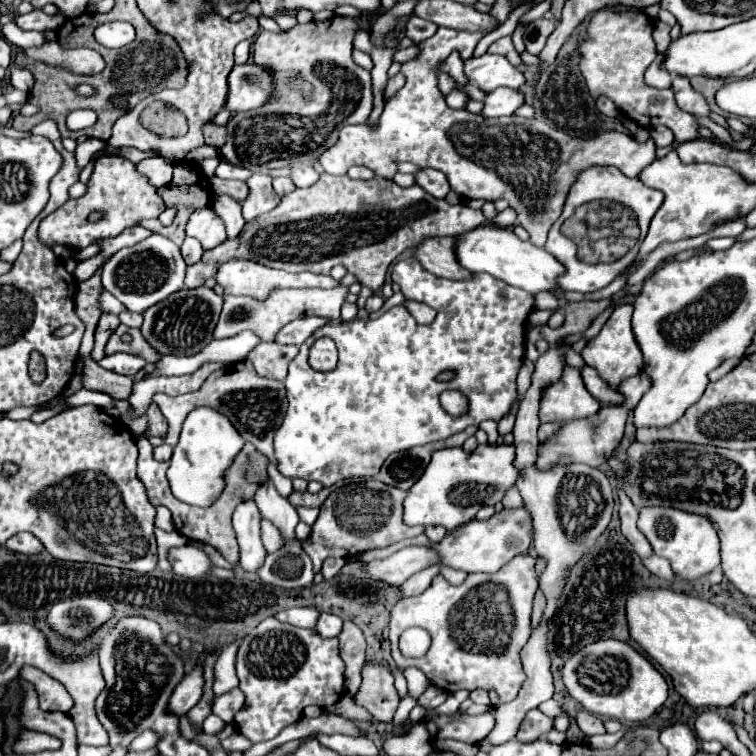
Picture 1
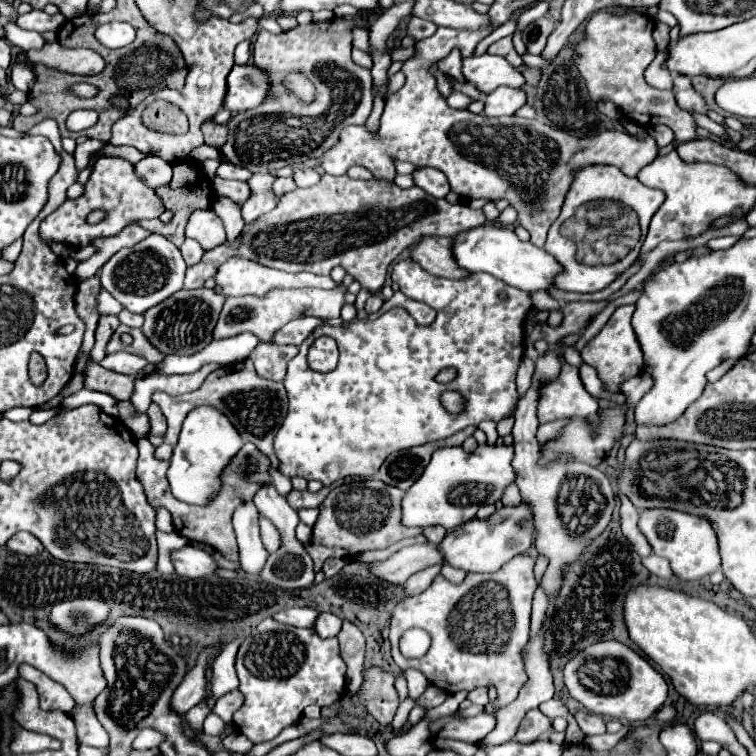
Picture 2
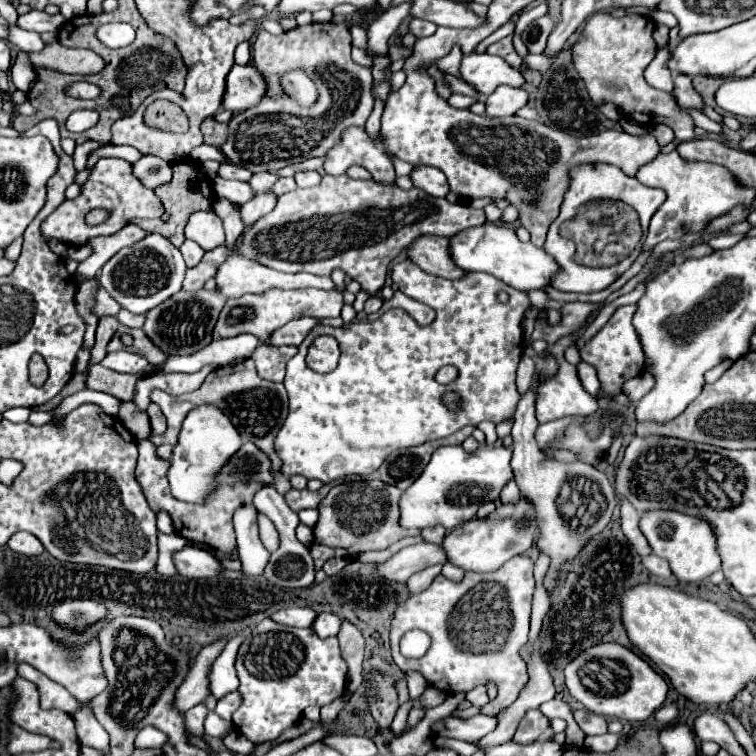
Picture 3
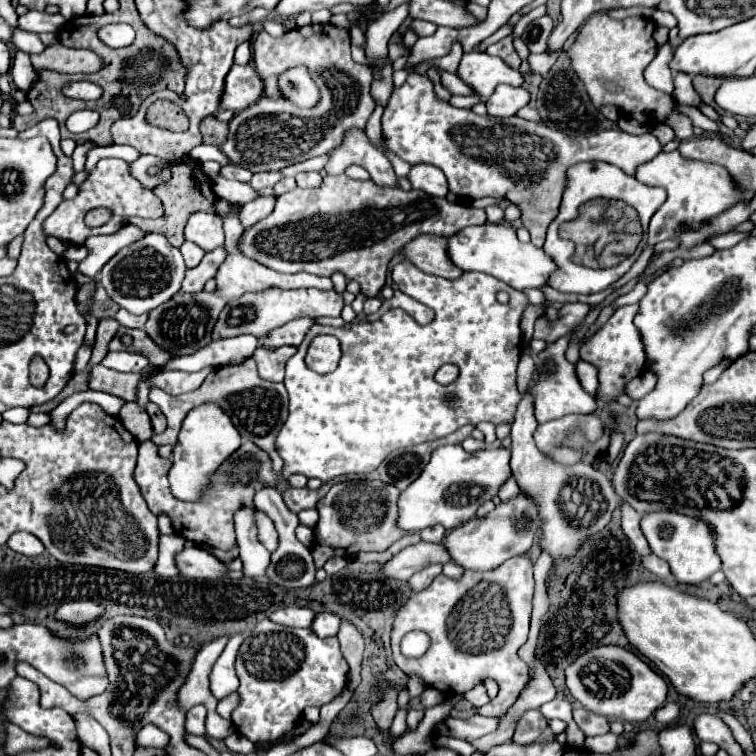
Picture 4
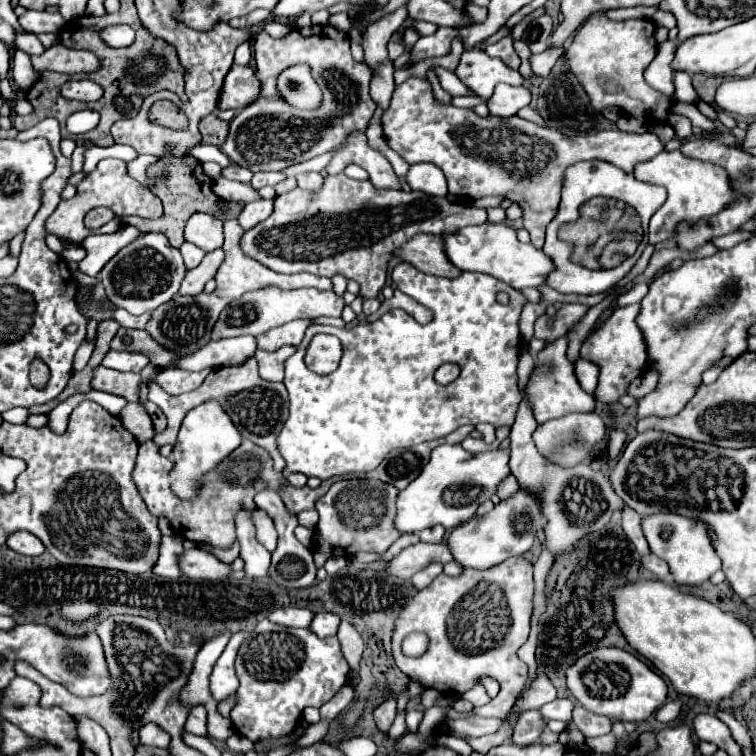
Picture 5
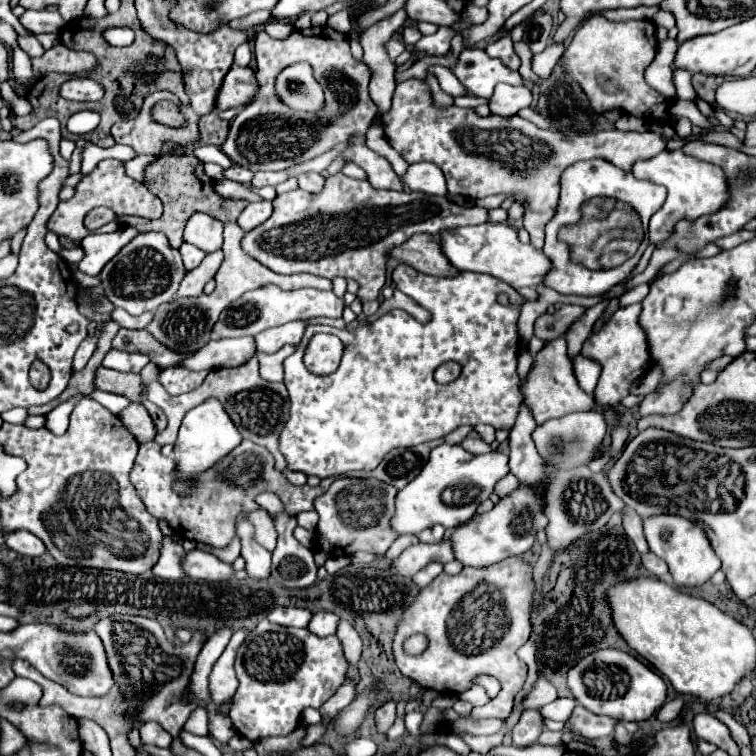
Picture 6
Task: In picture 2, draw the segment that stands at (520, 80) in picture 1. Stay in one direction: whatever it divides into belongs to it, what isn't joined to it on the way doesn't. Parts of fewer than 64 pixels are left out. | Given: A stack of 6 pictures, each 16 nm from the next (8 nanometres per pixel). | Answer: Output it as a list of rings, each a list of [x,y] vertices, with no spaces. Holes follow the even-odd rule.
[[[468,56],[462,60],[462,74],[466,82],[476,84],[482,94],[490,94],[498,86],[512,86],[520,88],[524,84],[524,76],[520,70],[512,68],[502,56]]]

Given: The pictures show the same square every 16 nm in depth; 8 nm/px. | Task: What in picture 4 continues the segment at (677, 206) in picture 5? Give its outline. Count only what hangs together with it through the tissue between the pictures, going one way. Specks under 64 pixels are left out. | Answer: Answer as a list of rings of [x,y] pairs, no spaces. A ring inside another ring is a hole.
[[[678,150],[674,152],[660,152],[656,158],[650,162],[640,164],[634,174],[640,182],[652,184],[652,186],[664,186],[668,192],[666,202],[662,208],[652,216],[650,220],[650,230],[648,230],[648,246],[654,246],[662,240],[674,238],[678,234],[678,226],[684,222],[690,228],[698,228],[702,220],[708,220],[724,210],[728,210],[732,204],[736,204],[742,198],[750,198],[750,194],[742,194],[734,188],[730,174],[726,168],[710,164],[710,162],[700,162],[700,160],[688,160],[680,156]]]

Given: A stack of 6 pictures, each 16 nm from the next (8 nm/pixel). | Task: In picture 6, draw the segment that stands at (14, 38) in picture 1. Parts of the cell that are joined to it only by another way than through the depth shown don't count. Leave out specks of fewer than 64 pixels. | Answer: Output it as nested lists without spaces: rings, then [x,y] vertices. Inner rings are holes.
[[[18,36],[18,44],[20,44],[20,48],[22,48],[30,58],[38,58],[38,56],[44,54],[44,48],[42,48],[40,42],[36,40],[36,36],[26,36],[26,38]]]

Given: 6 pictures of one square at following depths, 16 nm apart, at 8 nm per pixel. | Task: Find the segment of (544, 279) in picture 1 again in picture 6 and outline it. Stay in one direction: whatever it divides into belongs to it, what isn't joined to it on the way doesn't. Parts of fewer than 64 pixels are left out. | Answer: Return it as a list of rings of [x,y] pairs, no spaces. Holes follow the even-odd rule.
[[[486,222],[478,226],[454,228],[452,232],[440,232],[438,236],[442,242],[442,252],[452,266],[456,266],[458,270],[490,274],[494,278],[504,280],[512,288],[542,284],[544,274],[552,268],[550,260],[540,250],[536,250],[532,244],[522,244],[518,240],[516,230],[506,222],[502,224]]]

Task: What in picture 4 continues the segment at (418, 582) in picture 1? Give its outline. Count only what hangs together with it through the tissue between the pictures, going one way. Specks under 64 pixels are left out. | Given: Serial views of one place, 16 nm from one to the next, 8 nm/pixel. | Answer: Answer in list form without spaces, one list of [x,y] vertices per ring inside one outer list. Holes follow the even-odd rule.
[[[430,564],[428,568],[416,572],[416,576],[410,578],[410,586],[412,586],[412,590],[414,590],[414,592],[424,590],[426,586],[430,586],[430,582],[432,582],[440,572],[442,572],[442,564]]]

